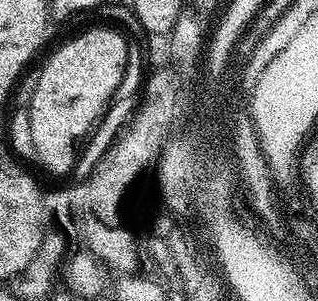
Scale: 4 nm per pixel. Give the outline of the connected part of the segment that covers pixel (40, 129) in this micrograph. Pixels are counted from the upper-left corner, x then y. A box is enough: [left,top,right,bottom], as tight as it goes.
[29,24,126,175]

